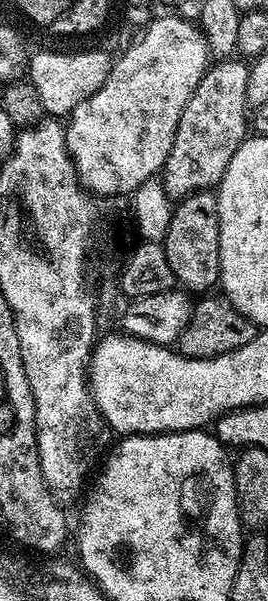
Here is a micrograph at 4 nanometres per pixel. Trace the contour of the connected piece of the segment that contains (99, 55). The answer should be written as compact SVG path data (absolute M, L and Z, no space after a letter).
M45 49L30 56L27 80L39 94L39 103L43 103L46 114L53 119L65 119L79 103L83 103L83 99L91 99L91 95L103 87L113 63L114 58L101 49L81 49L78 53L56 53L53 49Z

